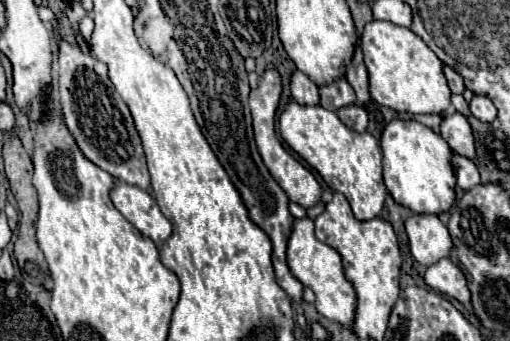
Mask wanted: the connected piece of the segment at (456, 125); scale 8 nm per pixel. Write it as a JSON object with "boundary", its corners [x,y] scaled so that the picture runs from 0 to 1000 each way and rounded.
{"boundary":[[[880,326],[873,331],[873,355],[865,367],[865,402],[880,419],[880,431],[916,460],[916,466],[931,466],[931,408],[927,408],[927,384],[920,355],[896,331],[896,326]]]}

